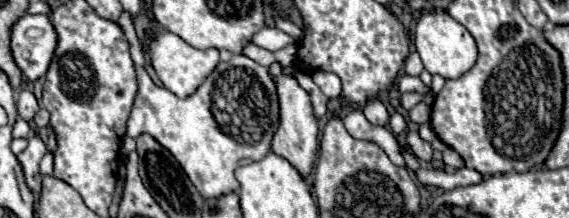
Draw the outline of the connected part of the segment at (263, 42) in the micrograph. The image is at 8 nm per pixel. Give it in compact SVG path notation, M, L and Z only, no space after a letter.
M263 28L251 38L251 42L259 48L265 48L265 50L281 50L287 46L287 42L293 42L293 40L277 28Z

